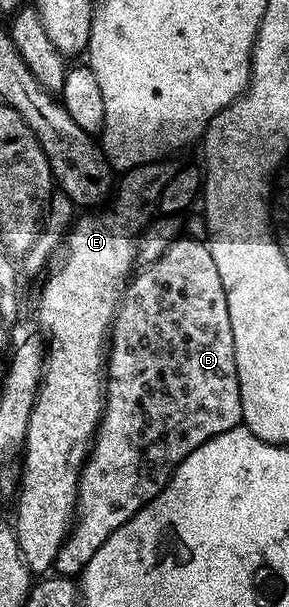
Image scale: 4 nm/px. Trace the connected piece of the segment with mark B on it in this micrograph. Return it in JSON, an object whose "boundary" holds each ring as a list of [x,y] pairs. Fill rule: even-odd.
{"boundary":[[[180,236],[160,258],[146,263],[142,269],[128,281],[111,322],[109,349],[105,354],[103,413],[89,453],[79,469],[75,516],[67,539],[55,556],[56,575],[82,575],[97,548],[165,489],[175,474],[175,467],[189,452],[201,448],[213,436],[229,432],[243,420],[233,324],[229,324],[225,284],[221,284],[217,264],[213,264],[210,245]]]}

